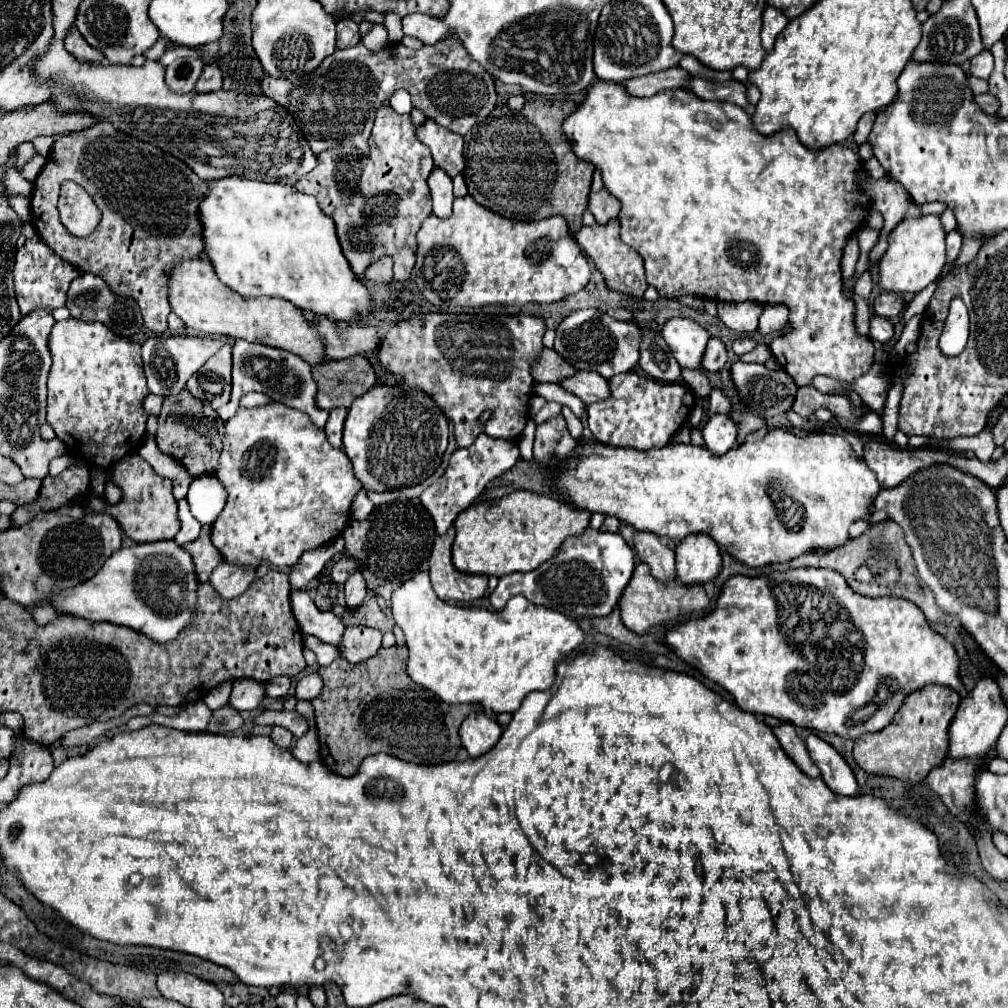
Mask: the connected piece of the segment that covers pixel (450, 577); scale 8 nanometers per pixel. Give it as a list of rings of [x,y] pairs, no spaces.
[[[454,528],[438,536],[430,554],[430,580],[436,596],[446,602],[472,602],[486,594],[488,578],[462,574],[456,570],[450,558],[450,546],[454,542]]]

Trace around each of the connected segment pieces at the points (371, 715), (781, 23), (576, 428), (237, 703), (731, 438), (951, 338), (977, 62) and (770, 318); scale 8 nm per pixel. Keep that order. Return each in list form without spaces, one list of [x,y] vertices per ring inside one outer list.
[[[390,646],[390,648],[380,648],[376,656],[360,664],[348,664],[344,658],[336,658],[332,664],[318,668],[324,686],[320,694],[312,700],[312,706],[316,714],[316,728],[320,740],[320,760],[332,772],[340,776],[354,776],[362,760],[378,752],[414,764],[444,764],[456,758],[458,748],[462,748],[458,736],[460,724],[472,710],[478,708],[462,704],[458,710],[458,706],[450,706],[434,698],[432,692],[414,684],[406,676],[406,658],[408,658],[406,646]]]
[[[766,6],[762,20],[764,20],[764,24],[762,24],[762,46],[766,48],[766,52],[770,52],[774,48],[776,36],[786,28],[788,18],[778,8]]]
[[[562,406],[562,416],[566,418],[566,424],[568,424],[570,434],[574,438],[582,438],[582,422],[580,422],[580,418],[568,406]]]
[[[236,680],[232,684],[230,694],[230,706],[238,712],[242,710],[254,710],[264,698],[264,684],[258,684],[254,680]]]
[[[730,414],[710,416],[702,430],[706,448],[710,448],[714,454],[726,454],[736,444],[736,436],[738,436],[736,428],[738,424]]]
[[[954,298],[950,314],[944,322],[940,336],[940,350],[944,356],[958,356],[968,342],[968,310],[962,300]]]
[[[984,50],[982,54],[978,54],[976,58],[970,60],[970,74],[976,78],[988,80],[992,74],[992,68],[994,68],[994,58],[988,50]]]
[[[768,304],[768,306],[764,306],[764,312],[760,316],[758,332],[760,334],[778,332],[786,326],[786,322],[788,322],[788,308],[784,308],[780,304]]]

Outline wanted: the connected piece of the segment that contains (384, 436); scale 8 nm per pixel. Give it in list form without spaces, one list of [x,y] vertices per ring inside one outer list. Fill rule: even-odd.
[[[376,384],[348,408],[344,422],[344,450],[354,466],[354,476],[366,490],[386,492],[420,484],[436,472],[448,446],[448,420],[424,390],[402,390],[400,386]]]

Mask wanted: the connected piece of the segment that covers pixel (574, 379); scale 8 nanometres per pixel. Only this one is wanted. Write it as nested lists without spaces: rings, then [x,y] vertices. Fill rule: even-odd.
[[[578,372],[570,378],[564,378],[560,382],[560,386],[566,392],[582,398],[584,404],[600,402],[600,400],[606,400],[610,396],[610,388],[598,372]]]

